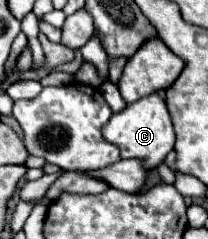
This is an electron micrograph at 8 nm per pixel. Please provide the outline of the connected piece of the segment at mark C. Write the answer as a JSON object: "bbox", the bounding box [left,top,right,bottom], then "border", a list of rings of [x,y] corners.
{"bbox":[103,95,175,171],"border":[[[149,95],[139,99],[137,103],[131,103],[125,107],[125,111],[113,115],[109,123],[103,127],[103,139],[119,147],[121,159],[139,159],[145,167],[145,171],[151,171],[159,167],[159,163],[165,161],[165,155],[175,145],[175,131],[173,123],[169,119],[169,111],[165,107],[165,101],[161,95]]]}

